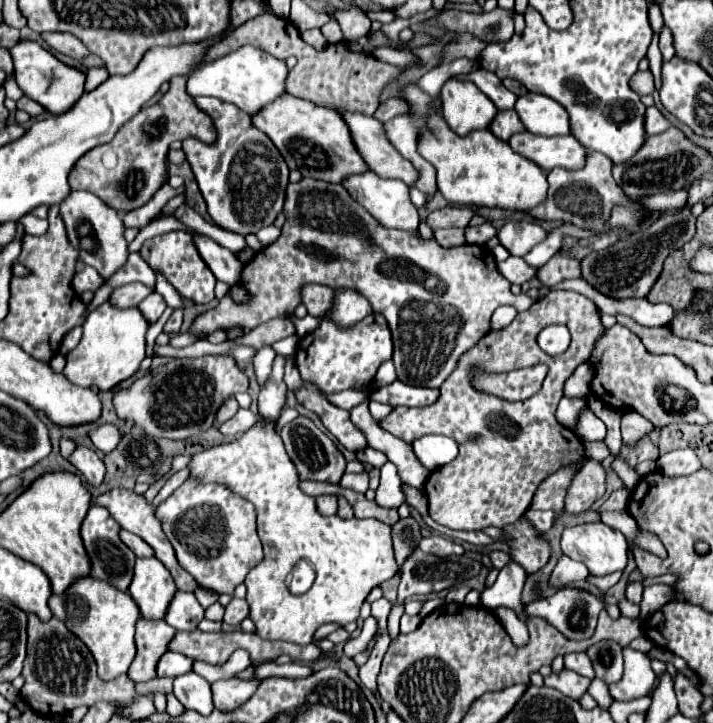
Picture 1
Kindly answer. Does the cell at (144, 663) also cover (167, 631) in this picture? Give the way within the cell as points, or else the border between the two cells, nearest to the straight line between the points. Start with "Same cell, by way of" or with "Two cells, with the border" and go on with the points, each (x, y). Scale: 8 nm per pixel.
Same cell, by way of (154, 646)

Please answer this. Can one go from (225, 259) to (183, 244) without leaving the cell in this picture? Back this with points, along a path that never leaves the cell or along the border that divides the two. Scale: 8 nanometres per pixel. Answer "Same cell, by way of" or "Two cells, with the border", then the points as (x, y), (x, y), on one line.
Two cells, with the border (192, 236), (197, 252), (202, 256), (205, 264), (211, 269), (211, 272), (213, 272), (218, 281)

